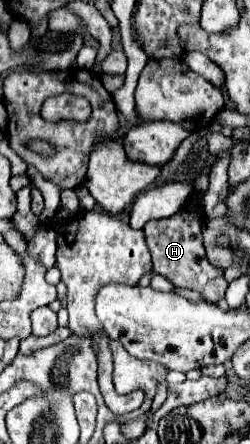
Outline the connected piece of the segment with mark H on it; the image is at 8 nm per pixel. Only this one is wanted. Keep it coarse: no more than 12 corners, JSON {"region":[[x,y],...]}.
{"region":[[191,205],[143,227],[155,273],[225,297],[223,269],[203,245],[203,213]]}

